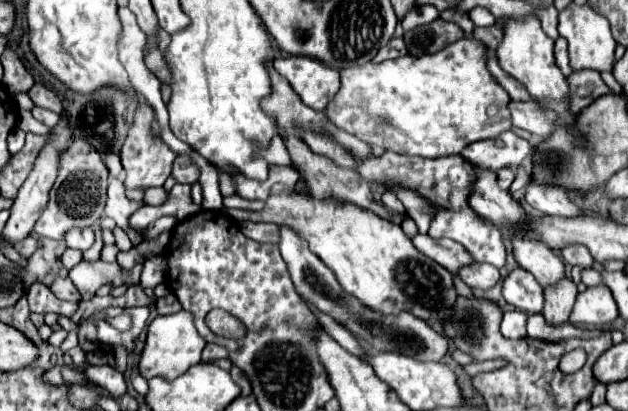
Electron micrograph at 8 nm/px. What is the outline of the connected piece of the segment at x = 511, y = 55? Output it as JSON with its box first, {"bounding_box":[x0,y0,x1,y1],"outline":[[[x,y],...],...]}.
{"bounding_box":[496,18,574,126],"outline":[[[506,18],[506,22],[502,22],[502,30],[504,36],[496,50],[496,58],[502,70],[520,80],[528,92],[546,108],[554,110],[558,114],[558,126],[572,124],[574,116],[568,112],[568,82],[554,64],[554,40],[548,38],[540,28],[538,18]]]}

